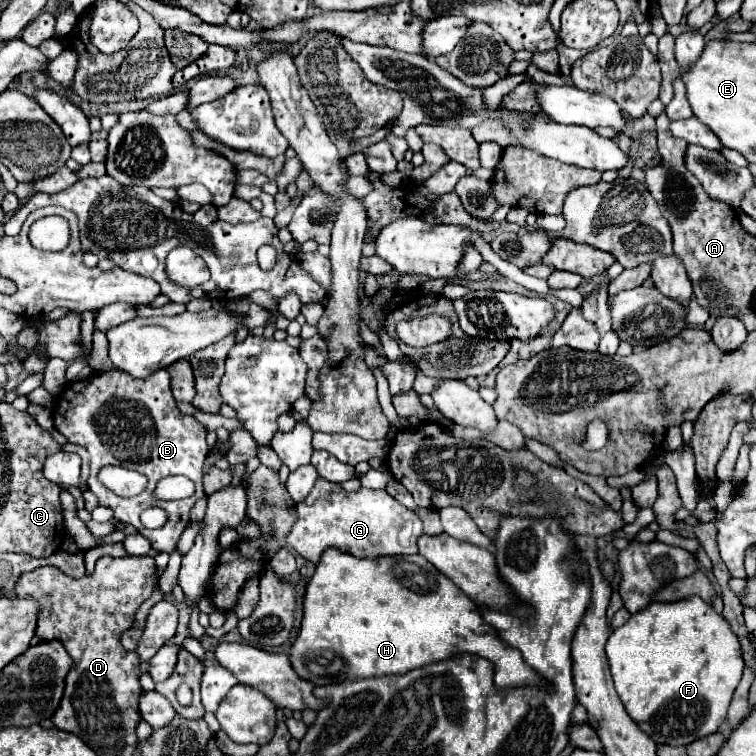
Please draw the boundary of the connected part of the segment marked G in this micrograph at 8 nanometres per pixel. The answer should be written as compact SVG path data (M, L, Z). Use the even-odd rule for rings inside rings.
M316 481L304 501L296 505L298 519L292 525L286 543L306 561L318 565L322 553L334 547L342 553L376 559L384 555L412 555L418 553L416 541L422 537L420 517L398 503L386 491L372 491L360 487L358 491L346 491L332 481Z

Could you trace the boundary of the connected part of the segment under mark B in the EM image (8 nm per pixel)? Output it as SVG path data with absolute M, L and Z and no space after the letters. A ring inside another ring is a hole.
M160 369L146 379L134 379L124 371L108 371L86 381L76 381L74 385L70 383L58 397L54 425L70 443L86 447L92 455L92 475L88 485L90 491L98 495L100 505L108 505L112 511L116 511L116 521L134 525L150 541L152 549L172 553L182 531L190 523L190 509L204 497L202 465L210 453L210 447L206 443L208 431L204 425L178 411L166 369ZM106 465L118 465L146 475L146 489L136 497L118 497L98 481L98 471ZM168 475L186 475L190 481L194 481L194 495L182 501L156 503L150 495L156 483ZM148 507L162 507L166 511L168 521L164 527L148 531L140 523L140 513Z

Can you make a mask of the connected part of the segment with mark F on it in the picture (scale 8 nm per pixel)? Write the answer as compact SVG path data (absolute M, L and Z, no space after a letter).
M688 597L688 599L680 599L680 601L672 601L672 603L656 603L652 601L650 605L646 605L642 611L634 613L622 627L618 627L616 631L612 631L608 643L606 643L606 655L608 655L608 663L610 663L610 671L614 677L614 685L616 685L616 693L622 699L628 715L636 721L636 725L648 733L656 743L664 743L664 745L690 745L696 739L708 737L712 733L716 733L720 729L720 725L724 723L726 715L728 715L728 705L732 699L734 689L740 683L742 671L744 671L744 659L742 659L742 649L740 649L740 641L736 637L736 633L730 629L728 621L724 619L724 615L716 613L714 607L706 601L702 601L700 597Z

